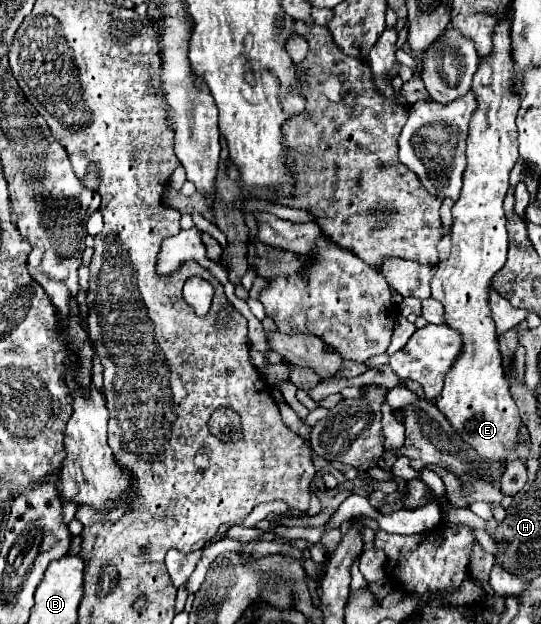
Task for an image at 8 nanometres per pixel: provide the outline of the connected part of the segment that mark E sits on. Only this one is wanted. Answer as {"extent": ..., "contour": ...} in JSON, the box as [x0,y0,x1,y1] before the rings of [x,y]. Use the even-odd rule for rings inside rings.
{"extent":[431,18,521,460],"contour":[[[501,18],[493,30],[493,48],[487,58],[479,58],[479,70],[473,76],[471,90],[477,98],[477,110],[469,122],[467,168],[463,174],[461,198],[453,206],[451,256],[437,264],[431,280],[431,296],[445,308],[445,324],[461,332],[463,350],[445,378],[445,386],[437,398],[437,408],[449,418],[453,428],[461,430],[461,438],[469,442],[481,458],[503,460],[515,450],[521,418],[503,374],[503,360],[495,322],[489,308],[489,290],[493,276],[507,260],[507,218],[503,198],[509,190],[509,172],[519,160],[517,152],[517,110],[521,106],[519,92],[513,90],[513,58],[511,58],[511,22]]]}

